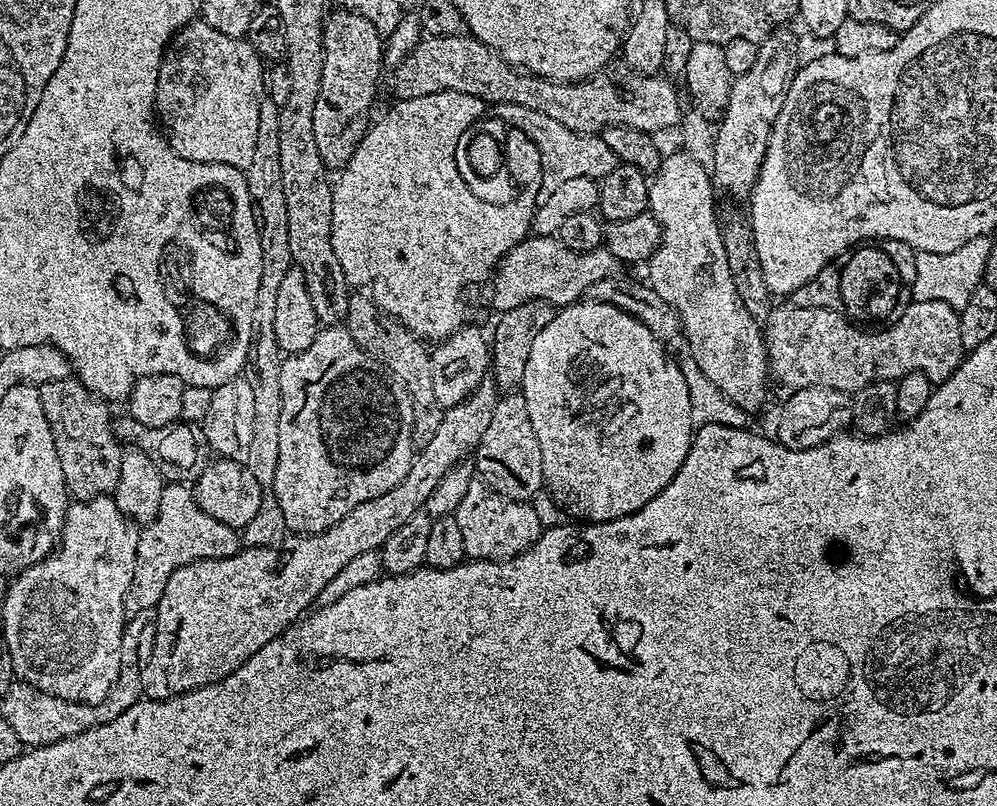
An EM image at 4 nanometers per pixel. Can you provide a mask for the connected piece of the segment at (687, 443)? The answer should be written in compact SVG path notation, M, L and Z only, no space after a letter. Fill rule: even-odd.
M584 298L574 304L561 307L556 316L534 338L534 346L530 346L530 362L526 362L526 374L522 385L522 394L526 398L526 410L530 410L530 422L534 426L534 434L538 438L538 450L542 450L542 470L546 491L564 514L580 522L601 524L607 520L617 520L636 512L650 498L654 498L678 474L682 462L686 462L686 454L692 445L694 425L692 423L692 407L690 406L690 390L686 390L686 378L682 378L682 370L676 365L671 355L664 356L665 345L638 318L618 310L616 306L594 302Z

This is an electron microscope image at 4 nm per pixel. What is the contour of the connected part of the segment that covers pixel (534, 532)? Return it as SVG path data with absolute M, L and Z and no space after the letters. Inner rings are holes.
M479 478L472 479L454 515L466 542L464 554L468 560L508 560L538 542L542 531L531 502L502 498Z

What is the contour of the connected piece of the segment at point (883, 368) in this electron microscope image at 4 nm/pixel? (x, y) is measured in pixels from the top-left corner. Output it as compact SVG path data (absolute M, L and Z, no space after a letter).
M913 300L906 306L904 313L891 324L881 327L879 330L865 330L863 327L857 326L853 321L849 320L843 312L834 308L794 308L785 306L785 308L777 307L775 311L769 315L766 321L766 327L763 329L764 345L768 347L768 367L782 383L788 387L788 390L798 388L808 388L814 386L822 386L830 390L842 390L849 394L855 394L858 390L862 390L862 386L870 386L870 382L882 382L883 380L898 381L906 374L914 374L921 372L930 380L932 385L938 385L946 382L946 378L950 378L950 374L954 374L954 370L960 365L961 360L966 355L966 350L962 346L962 334L958 331L958 322L960 321L960 313L957 309L950 307L946 302L922 302L921 300Z

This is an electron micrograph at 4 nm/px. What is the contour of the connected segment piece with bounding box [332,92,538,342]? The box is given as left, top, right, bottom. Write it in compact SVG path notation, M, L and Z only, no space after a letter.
M439 92L438 94L426 94L422 98L410 98L409 100L396 100L393 108L373 123L364 133L358 150L350 158L350 162L339 173L340 181L335 181L332 190L332 241L334 242L334 254L338 254L338 262L342 262L342 270L346 274L349 285L364 286L369 284L372 300L382 310L386 310L394 318L398 318L408 327L415 336L419 336L425 342L439 342L445 340L450 334L454 334L459 328L465 327L464 304L460 299L464 296L464 288L476 284L479 280L487 281L491 277L495 267L507 252L520 244L533 231L532 220L536 216L537 197L522 196L516 194L512 200L504 205L492 205L476 198L467 188L455 164L455 148L458 146L460 136L465 135L485 115L486 105L484 101L474 98L470 94L458 94L457 92Z

